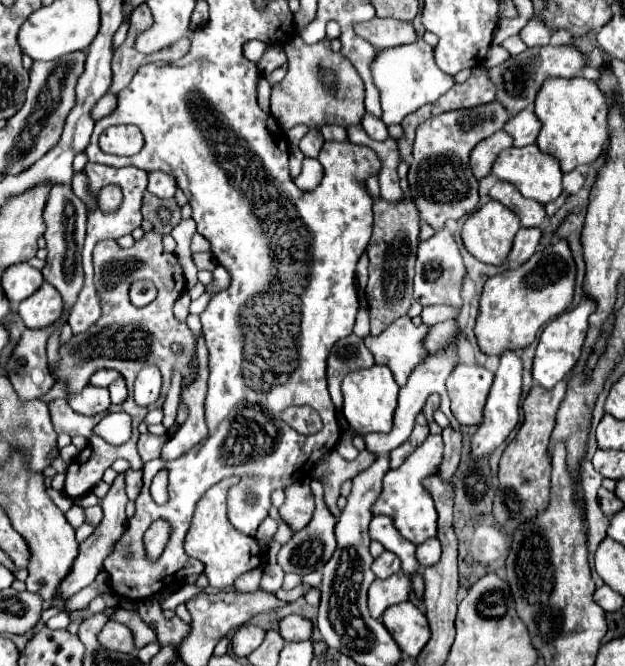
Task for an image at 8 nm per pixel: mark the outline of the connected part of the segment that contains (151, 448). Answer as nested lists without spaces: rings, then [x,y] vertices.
[[[151,433],[141,435],[137,447],[139,447],[139,451],[141,451],[143,461],[157,459],[159,453],[161,453],[161,447],[167,443],[167,439],[169,439],[169,437],[155,437],[155,435],[151,435]]]

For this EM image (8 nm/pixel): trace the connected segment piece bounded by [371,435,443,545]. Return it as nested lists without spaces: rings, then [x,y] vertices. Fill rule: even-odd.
[[[429,435],[427,441],[411,453],[411,457],[403,463],[403,467],[385,473],[383,491],[373,503],[371,513],[391,517],[399,533],[415,545],[423,543],[429,537],[435,537],[437,535],[437,511],[435,511],[431,493],[423,487],[423,479],[439,473],[441,463],[443,463],[443,439],[441,435]]]

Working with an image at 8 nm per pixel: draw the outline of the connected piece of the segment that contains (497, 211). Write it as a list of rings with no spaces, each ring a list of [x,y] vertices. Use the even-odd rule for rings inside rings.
[[[489,201],[483,207],[479,207],[477,211],[473,211],[463,229],[461,229],[461,239],[465,249],[479,259],[481,263],[489,263],[489,265],[503,265],[507,261],[507,253],[513,245],[513,237],[519,231],[519,219],[515,213],[511,213],[505,205],[501,205],[499,201]]]

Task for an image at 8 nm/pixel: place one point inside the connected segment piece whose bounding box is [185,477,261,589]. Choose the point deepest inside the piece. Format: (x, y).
(226, 553)

